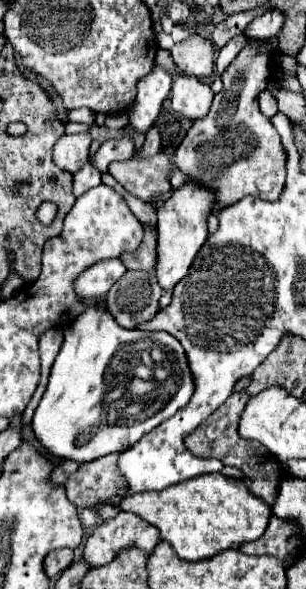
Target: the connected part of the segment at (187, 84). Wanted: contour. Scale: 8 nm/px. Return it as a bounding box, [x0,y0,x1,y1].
[171,75,215,121]

